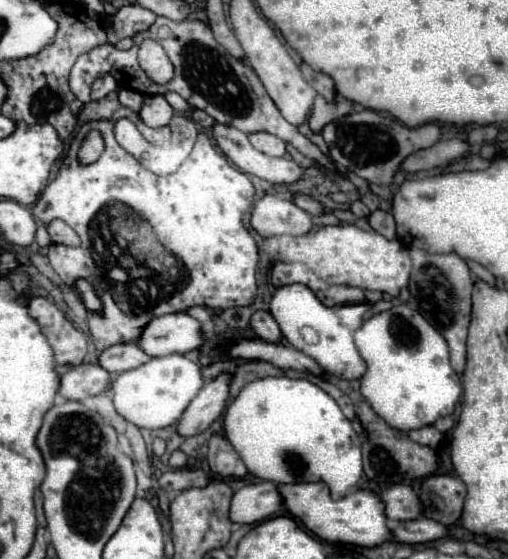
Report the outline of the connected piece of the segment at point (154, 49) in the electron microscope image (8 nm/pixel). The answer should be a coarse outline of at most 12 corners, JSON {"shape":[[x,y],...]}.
{"shape":[[154,39],[140,45],[138,61],[160,85],[174,77],[166,51]]}

